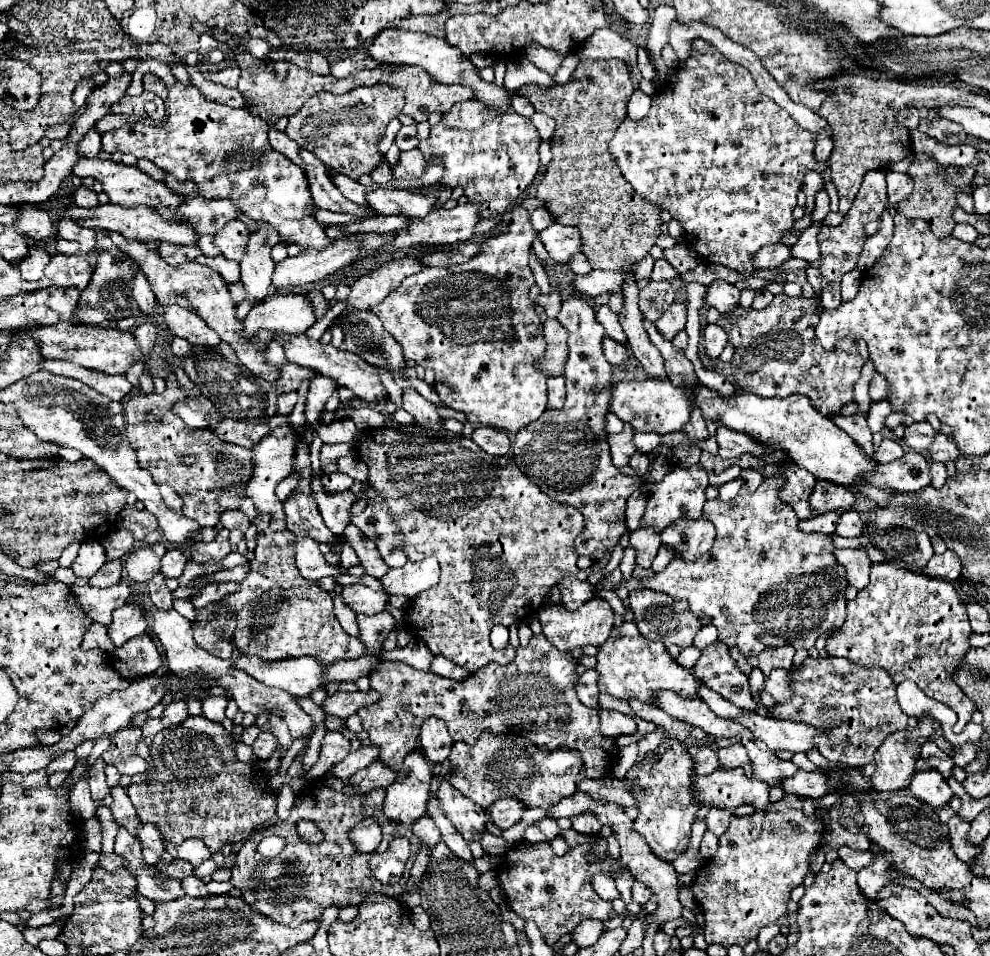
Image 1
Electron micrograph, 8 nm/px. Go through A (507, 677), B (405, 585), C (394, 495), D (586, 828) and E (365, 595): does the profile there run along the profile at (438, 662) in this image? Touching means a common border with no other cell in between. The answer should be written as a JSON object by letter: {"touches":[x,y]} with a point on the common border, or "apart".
{"A":{"touches":[451,678]},"B":"apart","C":{"touches":[454,662]},"D":"apart","E":"apart"}

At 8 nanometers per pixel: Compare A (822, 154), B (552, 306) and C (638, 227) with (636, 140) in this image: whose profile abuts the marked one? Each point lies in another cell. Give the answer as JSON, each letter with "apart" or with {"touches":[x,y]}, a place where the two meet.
{"A":{"touches":[813,152]},"B":"apart","C":{"touches":[622,173]}}

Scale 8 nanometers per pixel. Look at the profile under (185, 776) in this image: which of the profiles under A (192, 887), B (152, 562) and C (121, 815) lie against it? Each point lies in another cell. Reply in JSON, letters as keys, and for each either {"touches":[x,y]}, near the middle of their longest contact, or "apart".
{"A":"apart","B":"apart","C":{"touches":[133,805]}}

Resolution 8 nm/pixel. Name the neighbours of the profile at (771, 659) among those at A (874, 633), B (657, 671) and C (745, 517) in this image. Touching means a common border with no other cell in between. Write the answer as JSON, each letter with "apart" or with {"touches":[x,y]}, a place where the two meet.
{"A":"apart","B":"apart","C":{"touches":[777,646]}}

